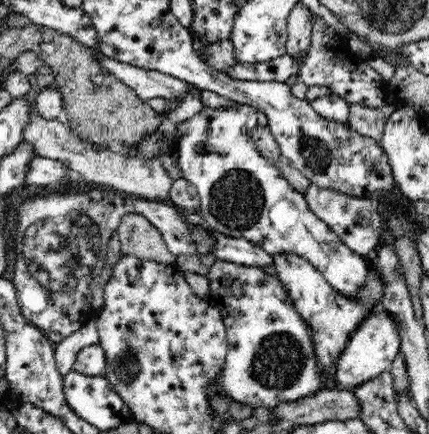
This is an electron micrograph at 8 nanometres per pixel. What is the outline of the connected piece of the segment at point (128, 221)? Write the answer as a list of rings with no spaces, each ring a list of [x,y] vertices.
[[[128,213],[120,219],[116,230],[121,243],[123,256],[137,257],[141,260],[174,264],[176,256],[169,252],[165,241],[157,228],[143,215]]]

